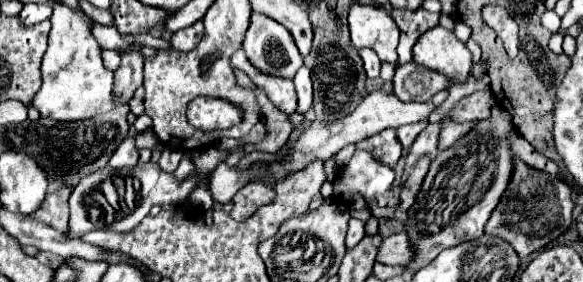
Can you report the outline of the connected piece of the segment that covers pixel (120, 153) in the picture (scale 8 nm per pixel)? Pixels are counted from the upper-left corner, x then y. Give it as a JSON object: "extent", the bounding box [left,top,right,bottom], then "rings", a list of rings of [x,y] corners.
{"extent":[109,136,139,168],"rings":[[[127,136],[119,148],[115,150],[115,154],[109,160],[111,168],[133,168],[139,162],[139,150],[135,148],[135,138]]]}

